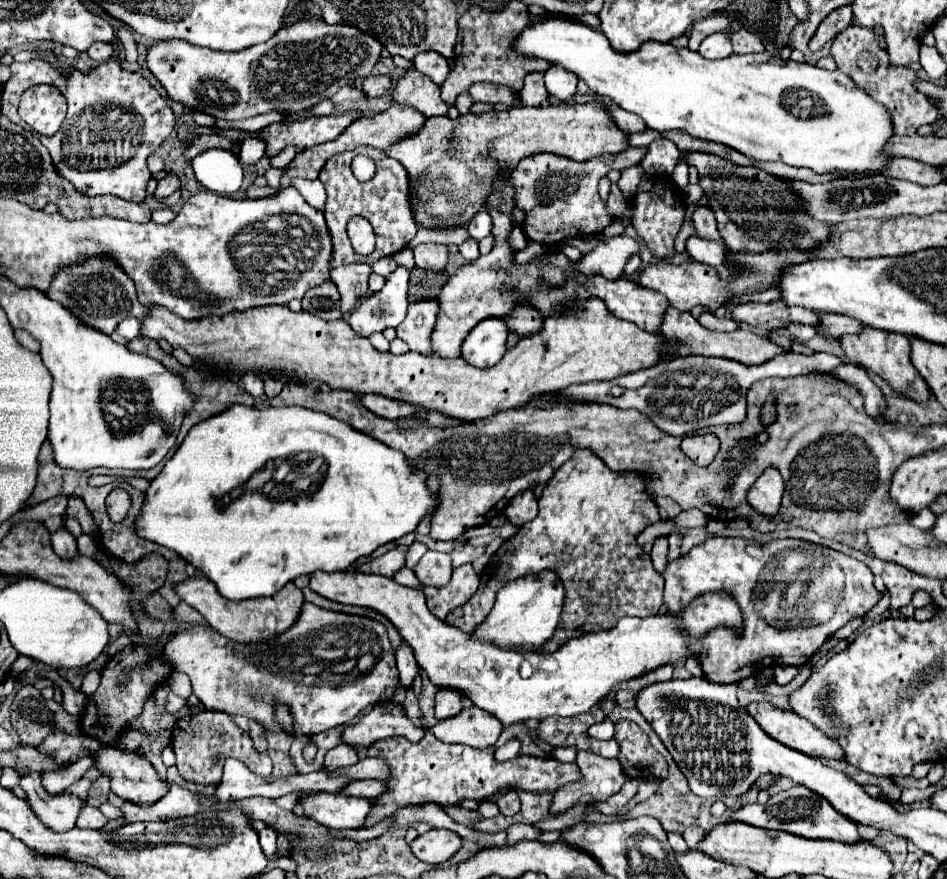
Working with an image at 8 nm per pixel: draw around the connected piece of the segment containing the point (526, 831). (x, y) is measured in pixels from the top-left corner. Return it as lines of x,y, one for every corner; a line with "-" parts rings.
514,823
506,829
508,833
508,845
514,845
522,839
538,839
544,831
538,829
536,825
526,825
526,823

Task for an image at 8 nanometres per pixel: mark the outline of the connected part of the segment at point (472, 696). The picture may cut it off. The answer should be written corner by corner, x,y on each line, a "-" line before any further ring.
316,571
310,575
308,585
326,599
364,605
388,617
398,627
402,639
414,649
418,665
436,687
460,689
476,707
498,717
502,725
522,719
546,719
550,715
572,717
586,713
620,681
688,657
684,643
686,637
678,629
684,629
690,637
698,639
716,625
740,625
740,609
736,601
726,593
708,593
686,607
684,613
680,613
680,619
672,619
670,615
646,619
624,617
616,627
598,633
584,633
584,637
564,643
554,653
518,653
468,639
464,631
454,629
430,613
420,588
404,587
392,577
366,575
360,571

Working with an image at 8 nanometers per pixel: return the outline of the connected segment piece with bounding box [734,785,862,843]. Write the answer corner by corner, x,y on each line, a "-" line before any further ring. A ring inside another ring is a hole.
794,785
788,791
780,791
780,793
772,795
766,805
758,805
758,803
744,805
742,809
738,809
734,813
734,821
742,821
748,825
764,827
764,829
786,831
786,833
794,833
794,835
806,837
806,839
832,839
832,841
848,841
848,843
862,841
856,821
852,821
852,819
844,817
842,813
838,813
836,809
832,809
832,805
828,801
824,801
824,797
820,797
818,793
812,793
804,785

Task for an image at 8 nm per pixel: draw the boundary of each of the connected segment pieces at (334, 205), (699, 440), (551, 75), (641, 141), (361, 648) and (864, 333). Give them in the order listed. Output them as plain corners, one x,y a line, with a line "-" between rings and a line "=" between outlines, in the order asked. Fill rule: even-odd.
362,145
362,147
356,147
352,151
338,153
336,157
330,157
330,161
322,167
320,181
324,183
326,195
328,195
324,215
326,215
326,223
328,223
328,229
332,233
332,243
334,243
334,255
332,255
332,265
334,267
348,265
348,263
368,263
368,265
372,265
380,257
388,257
388,255
394,255
394,253
402,251
414,239
414,235
418,231
418,225
416,225
412,203
410,203
410,177
408,177
408,171
404,171
404,167
396,159
388,157
386,151
-
360,153
362,155
372,155
372,159
376,163
376,175
366,183
358,181
354,177
352,169
350,169
352,159
-
354,215
362,215
374,227
376,249
368,257
358,255
352,249
350,241
348,241
346,223
=
690,435
682,441
682,451
692,457
696,465
708,465
720,447
720,441
716,435
=
552,65
546,75
544,75
544,81
546,81
546,91
550,97
556,97
558,101
568,101
574,93
576,93
576,83
578,79
568,73
564,67
558,67
558,65
=
646,129
644,133
634,133
628,137
632,147
648,147
652,141
656,141
656,137
662,137
662,133
654,131
654,129
=
308,601
302,605
298,621
294,621
294,625
288,631
278,633
268,641
238,643
220,635
212,627
178,625
174,637
164,645
164,655
168,657
168,661
172,661
172,667
176,671
182,671
190,677
194,695
204,703
208,711
244,715
260,723
266,731
274,733
282,729
280,723
276,723
276,709
280,703
286,705
290,711
294,733
312,737
326,729
348,725
368,705
392,699
392,691
410,689
400,685
392,645
386,627
380,621
364,615
328,611
=
864,327
860,333
856,333
856,337
842,337
840,345
842,345
842,349
844,349
850,363
862,365
868,371
880,375
890,385
894,385
898,391
906,393
908,397
912,397
916,401
926,401
928,399
928,395
930,395
928,385
926,385
926,381
920,377
918,369
910,361
908,337
900,337
900,333
884,333
884,329
868,329
868,327

